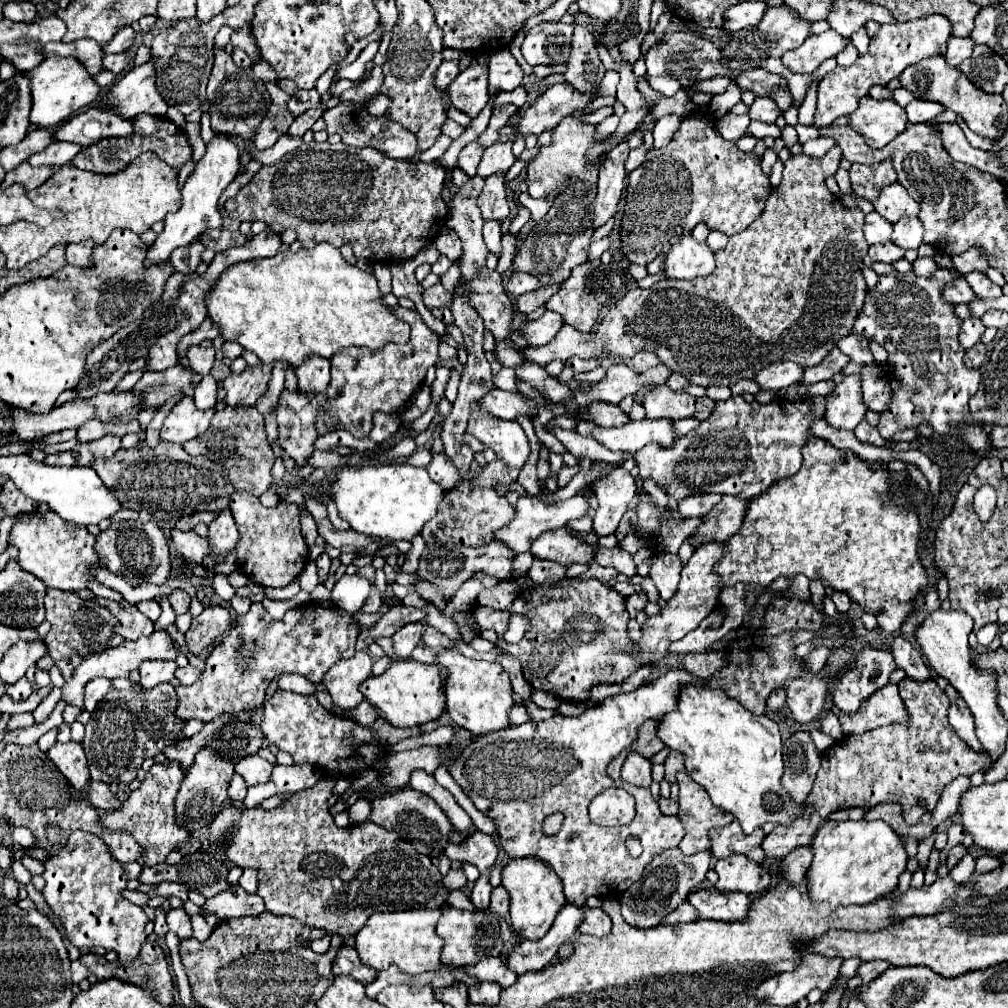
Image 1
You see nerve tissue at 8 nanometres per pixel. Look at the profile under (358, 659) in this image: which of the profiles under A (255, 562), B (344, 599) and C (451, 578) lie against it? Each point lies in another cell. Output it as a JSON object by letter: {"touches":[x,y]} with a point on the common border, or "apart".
{"A":"apart","B":"apart","C":"apart"}

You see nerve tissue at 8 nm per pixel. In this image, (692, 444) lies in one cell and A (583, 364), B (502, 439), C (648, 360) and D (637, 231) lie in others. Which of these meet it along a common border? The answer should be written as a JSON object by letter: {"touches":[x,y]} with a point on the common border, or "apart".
{"A":"apart","B":"apart","C":"apart","D":"apart"}

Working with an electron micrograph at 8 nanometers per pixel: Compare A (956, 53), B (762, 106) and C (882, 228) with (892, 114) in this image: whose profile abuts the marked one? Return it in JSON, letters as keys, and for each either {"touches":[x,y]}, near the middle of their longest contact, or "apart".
{"A":"apart","B":"apart","C":"apart"}

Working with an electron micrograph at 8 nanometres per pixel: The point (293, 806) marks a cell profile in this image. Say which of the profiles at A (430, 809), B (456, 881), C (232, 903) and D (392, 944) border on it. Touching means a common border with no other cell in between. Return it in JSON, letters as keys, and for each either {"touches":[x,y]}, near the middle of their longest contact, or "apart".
{"A":{"touches":[399,838]},"B":{"touches":[443,885]},"C":{"touches":[262,900]},"D":{"touches":[394,910]}}

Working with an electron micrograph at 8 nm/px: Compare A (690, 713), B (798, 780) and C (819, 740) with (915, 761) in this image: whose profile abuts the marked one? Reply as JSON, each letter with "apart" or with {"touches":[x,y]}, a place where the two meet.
{"A":{"touches":[794,819]},"B":{"touches":[814,777]},"C":{"touches":[828,747]}}

